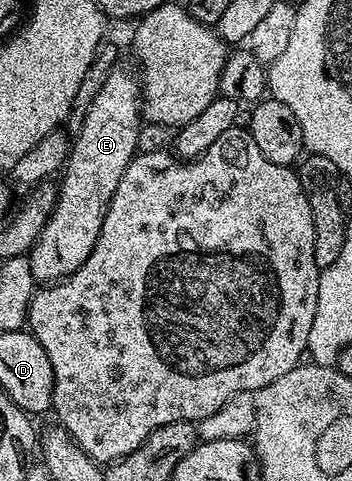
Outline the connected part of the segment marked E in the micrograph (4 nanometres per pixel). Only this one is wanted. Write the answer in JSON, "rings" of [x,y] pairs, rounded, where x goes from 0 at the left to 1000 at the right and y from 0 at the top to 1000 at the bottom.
{"rings":[[[352,137],[321,141],[281,195],[270,195],[270,212],[244,229],[230,272],[205,293],[193,335],[168,366],[156,437],[134,470],[122,470],[122,486],[111,486],[99,511],[77,526],[88,570],[108,593],[156,590],[213,570],[247,545],[259,520],[270,520],[327,387],[338,387],[349,353],[392,322],[403,256],[406,193],[392,152],[364,150]]]}

